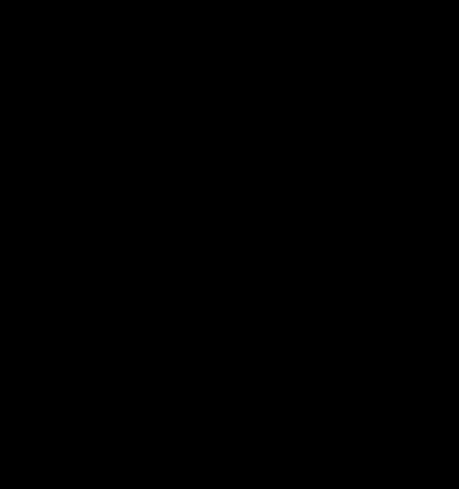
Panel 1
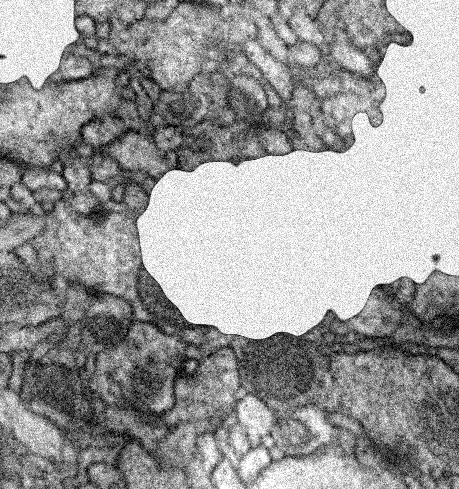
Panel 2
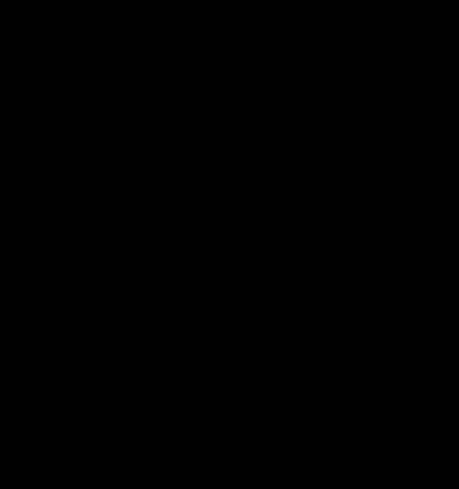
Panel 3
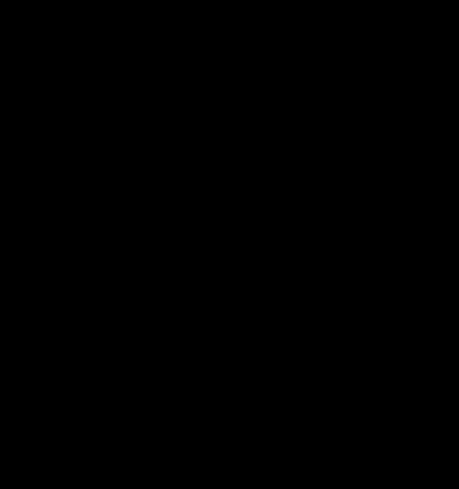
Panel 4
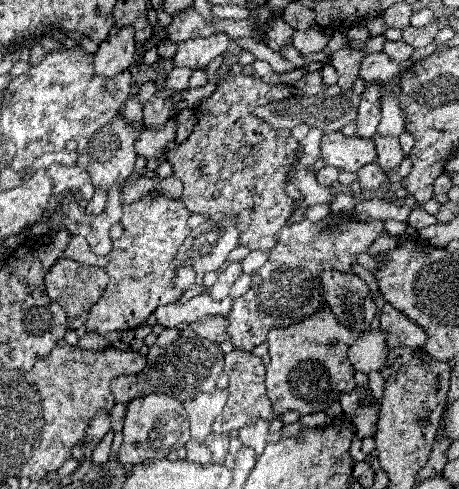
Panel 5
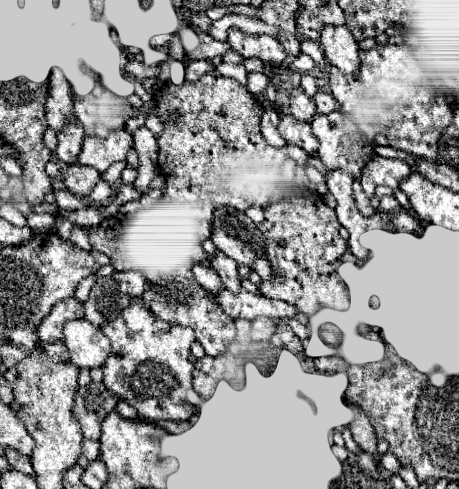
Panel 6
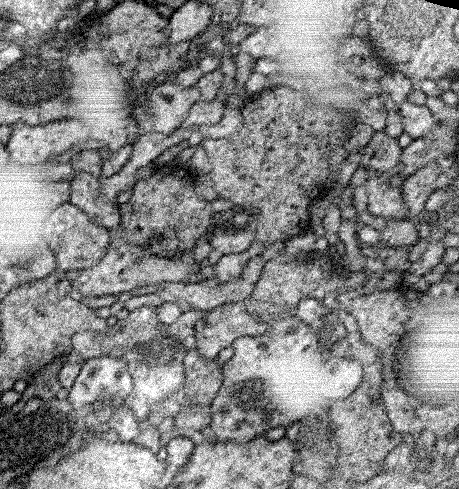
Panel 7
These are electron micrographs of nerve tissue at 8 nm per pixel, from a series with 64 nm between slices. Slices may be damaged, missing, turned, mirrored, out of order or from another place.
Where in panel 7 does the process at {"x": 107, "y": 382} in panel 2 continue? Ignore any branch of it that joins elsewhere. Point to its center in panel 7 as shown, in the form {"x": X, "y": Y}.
{"x": 338, "y": 377}

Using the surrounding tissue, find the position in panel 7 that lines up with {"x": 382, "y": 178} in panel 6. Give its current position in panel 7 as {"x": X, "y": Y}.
{"x": 105, "y": 133}

